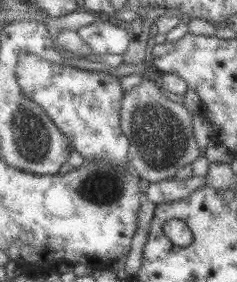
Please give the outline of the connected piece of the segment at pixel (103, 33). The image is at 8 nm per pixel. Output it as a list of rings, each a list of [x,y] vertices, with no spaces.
[[[105,16],[81,27],[79,36],[90,46],[93,53],[124,55],[129,46],[129,33],[119,25],[108,22]]]

